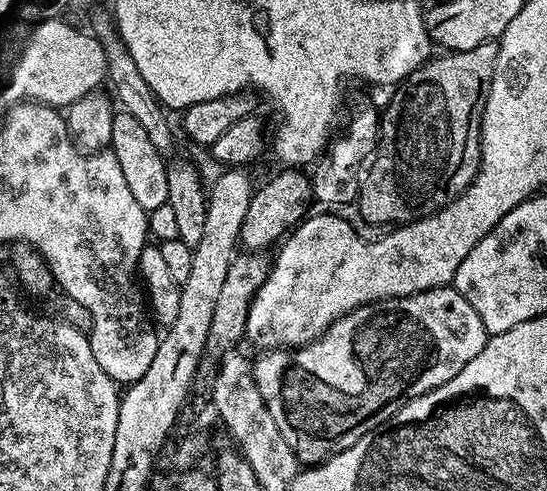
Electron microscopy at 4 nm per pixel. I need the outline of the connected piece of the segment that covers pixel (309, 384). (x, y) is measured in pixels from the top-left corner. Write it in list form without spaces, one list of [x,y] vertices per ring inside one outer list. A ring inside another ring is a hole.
[[[442,285],[439,289],[362,305],[333,321],[308,345],[259,352],[259,357],[253,358],[252,370],[256,387],[260,387],[260,399],[264,399],[272,419],[276,419],[280,435],[284,435],[299,462],[309,467],[321,465],[329,457],[352,447],[356,439],[385,425],[400,407],[448,383],[452,375],[460,375],[464,363],[480,355],[487,336],[480,315],[472,311],[472,303],[450,285]]]

